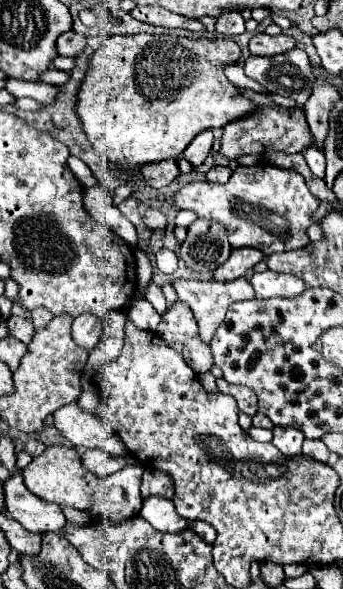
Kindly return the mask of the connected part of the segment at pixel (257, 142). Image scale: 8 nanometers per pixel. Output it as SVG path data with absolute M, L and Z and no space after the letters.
M263 106L255 114L243 120L237 120L233 124L227 124L223 128L219 152L227 160L237 160L239 156L245 156L245 154L263 154L263 152L275 152L275 150L285 154L295 154L305 150L309 140L311 140L311 132L303 110L299 108L291 110L283 106Z

